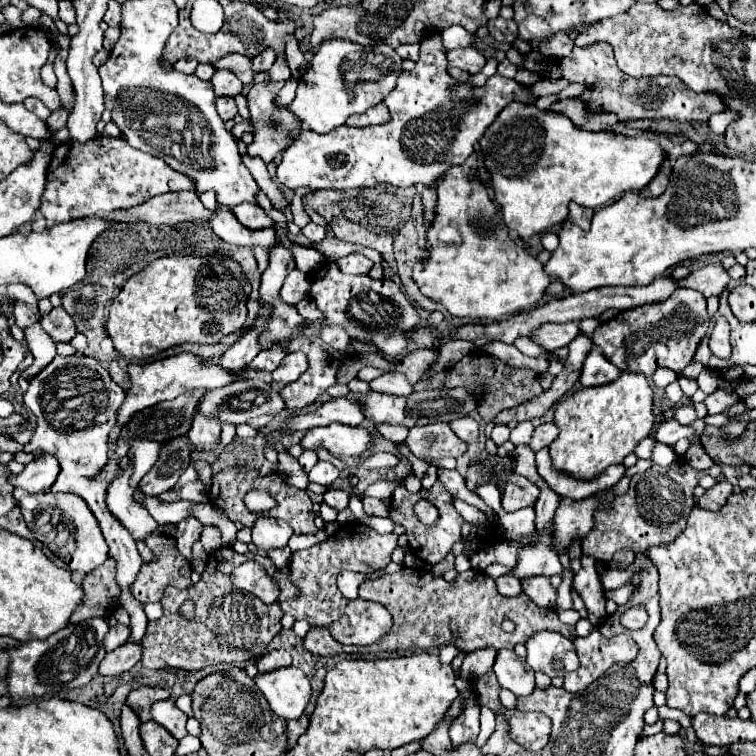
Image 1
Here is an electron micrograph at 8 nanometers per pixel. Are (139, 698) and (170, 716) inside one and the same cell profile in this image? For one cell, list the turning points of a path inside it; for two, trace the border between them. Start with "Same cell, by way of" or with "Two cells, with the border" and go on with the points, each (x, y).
Two cells, with the border (152, 720), (151, 708), (153, 707), (153, 704), (155, 702), (161, 702), (161, 700), (169, 699), (172, 695)

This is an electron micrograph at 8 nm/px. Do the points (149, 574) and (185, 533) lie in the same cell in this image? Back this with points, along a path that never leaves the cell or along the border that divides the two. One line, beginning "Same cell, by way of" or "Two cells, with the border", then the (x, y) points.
Two cells, with the border (174, 537), (177, 541), (177, 548), (179, 554), (182, 554), (183, 558), (191, 560)

